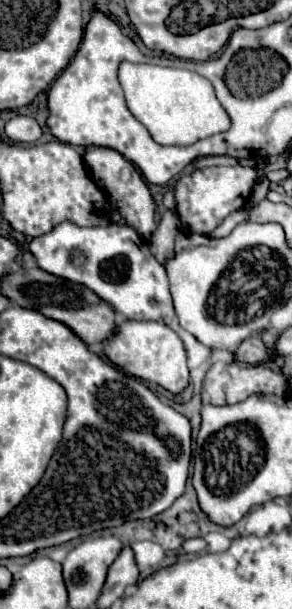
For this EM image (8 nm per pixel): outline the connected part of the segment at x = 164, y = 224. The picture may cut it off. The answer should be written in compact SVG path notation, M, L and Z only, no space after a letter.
M166 210L162 214L162 220L158 224L158 230L154 232L154 236L150 238L150 252L156 256L156 260L160 264L166 264L168 260L172 260L175 255L174 243L179 228L177 226L169 226L168 222L178 222L178 216L174 210Z

